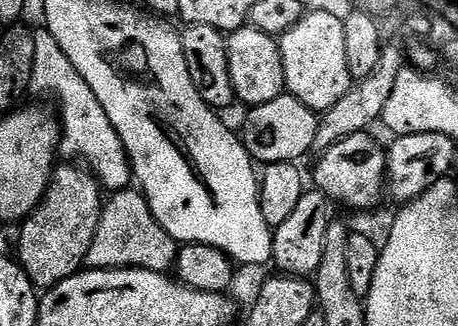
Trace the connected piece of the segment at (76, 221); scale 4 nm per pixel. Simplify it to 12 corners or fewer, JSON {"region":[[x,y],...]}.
{"region":[[85,165],[55,169],[21,223],[17,261],[42,292],[83,269],[104,205]]}

